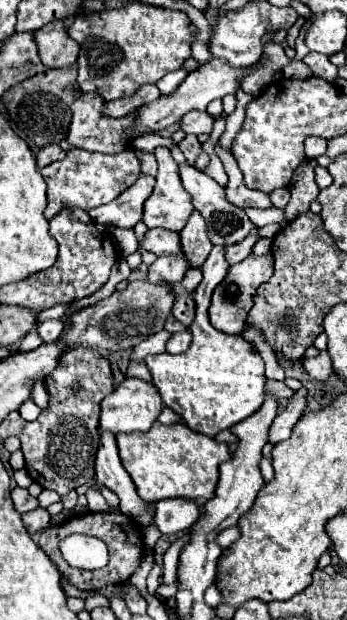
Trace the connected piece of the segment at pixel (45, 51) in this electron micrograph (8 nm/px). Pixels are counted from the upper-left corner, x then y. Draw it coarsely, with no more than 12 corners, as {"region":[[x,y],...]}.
{"region":[[63,22],[33,32],[45,66],[73,66],[79,42]]}

